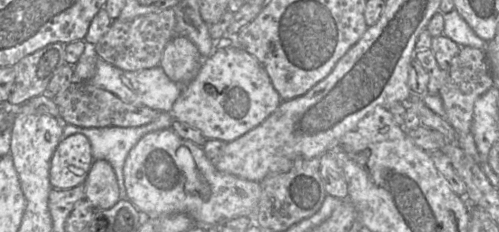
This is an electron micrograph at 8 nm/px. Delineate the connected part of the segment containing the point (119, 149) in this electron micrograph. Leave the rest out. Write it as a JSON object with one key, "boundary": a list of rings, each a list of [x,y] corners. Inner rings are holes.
{"boundary":[[[160,111],[152,122],[138,127],[102,127],[82,128],[75,125],[64,125],[63,138],[73,134],[83,134],[90,141],[94,160],[105,160],[113,167],[119,186],[120,199],[126,200],[124,184],[124,165],[130,150],[146,134],[169,129],[173,124],[171,113]]]}

